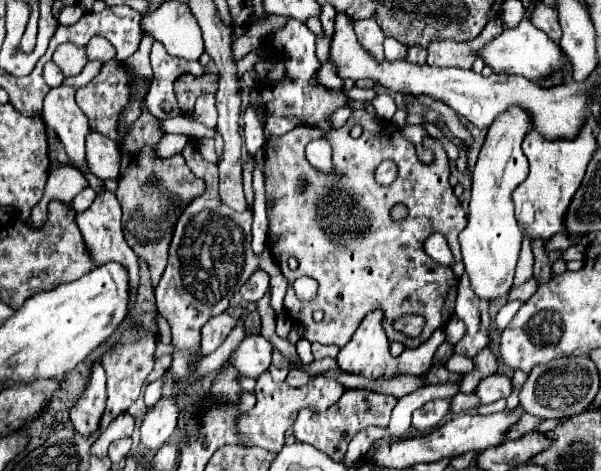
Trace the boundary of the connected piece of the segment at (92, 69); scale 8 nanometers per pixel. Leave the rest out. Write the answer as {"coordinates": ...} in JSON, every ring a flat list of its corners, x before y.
{"coordinates":[[98,60,89,61,79,75,65,78,63,85,78,83,78,88,86,86,96,75,98,75,102,65,103,63]]}

